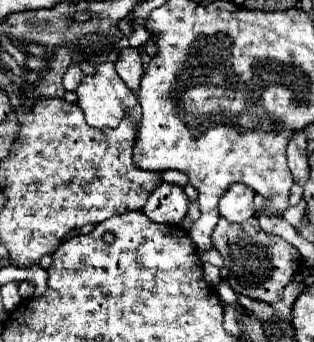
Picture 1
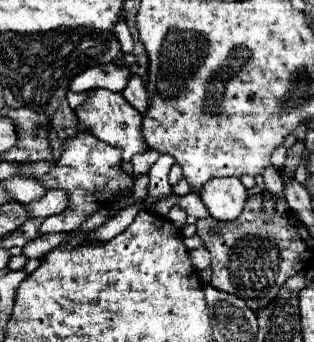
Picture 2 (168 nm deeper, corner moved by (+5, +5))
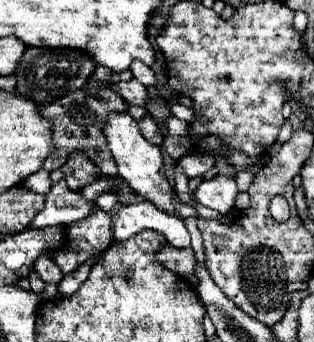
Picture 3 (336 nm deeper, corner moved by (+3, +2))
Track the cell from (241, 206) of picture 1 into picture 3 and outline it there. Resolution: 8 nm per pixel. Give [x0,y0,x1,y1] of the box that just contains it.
[196,176,238,214]

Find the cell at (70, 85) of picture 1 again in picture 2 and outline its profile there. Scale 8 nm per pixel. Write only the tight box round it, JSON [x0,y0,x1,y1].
[72,63,130,93]

